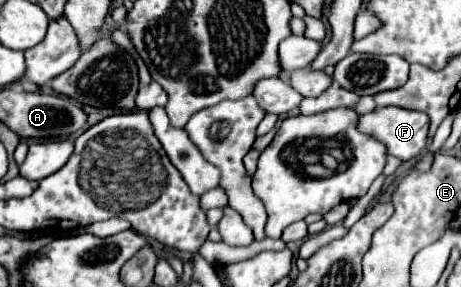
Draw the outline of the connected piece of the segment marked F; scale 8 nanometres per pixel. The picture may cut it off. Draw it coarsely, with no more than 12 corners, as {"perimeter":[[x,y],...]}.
{"perimeter":[[396,106],[358,116],[358,130],[390,156],[410,160],[426,144],[428,116]]}

